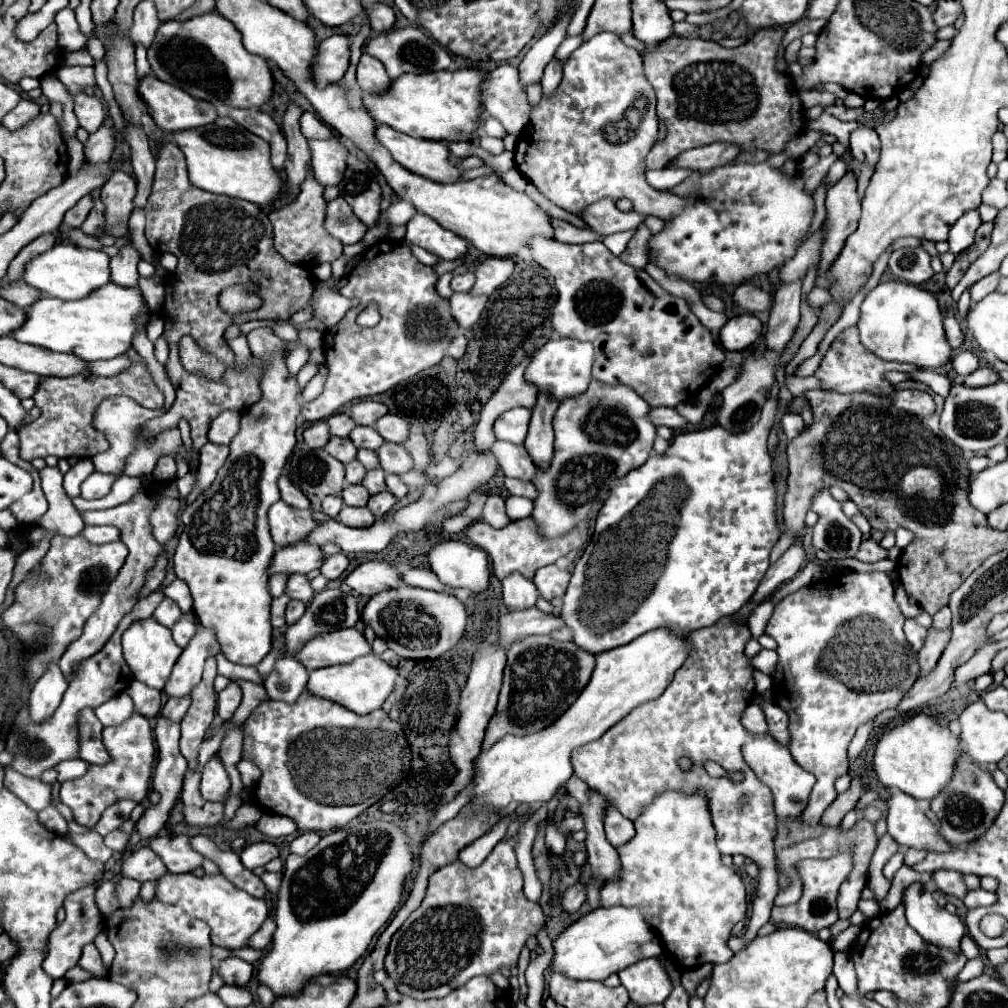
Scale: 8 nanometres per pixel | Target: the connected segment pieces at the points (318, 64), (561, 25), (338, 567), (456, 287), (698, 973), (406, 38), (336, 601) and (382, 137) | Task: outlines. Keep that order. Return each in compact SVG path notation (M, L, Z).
M336 34L318 44L316 60L314 60L314 66L310 68L312 80L318 88L326 88L342 80L348 68L348 60L350 60L348 42L350 42L348 36Z
M570 10L552 28L546 30L546 34L528 50L528 54L520 62L518 72L520 72L520 84L522 84L524 92L530 84L538 84L542 80L544 66L552 60L556 48L562 44L564 36L566 36L568 22L570 22Z
M332 554L332 556L328 556L326 560L324 560L324 564L322 564L322 568L320 568L320 572L328 578L328 580L336 580L336 578L340 578L342 574L344 574L344 570L348 568L348 558L346 558L346 554Z
M466 272L466 274L458 274L452 278L452 290L454 292L468 292L474 286L474 274Z
M702 964L700 968L692 968L692 970L684 970L682 972L682 988L688 992L688 996L694 996L696 994L696 988L702 980L706 980L712 972L712 964Z
M414 26L390 30L390 32L382 32L382 34L374 36L366 44L366 54L378 58L384 64L384 68L386 68L386 72L388 72L390 78L398 78L404 72L422 74L422 72L446 70L450 66L450 62L452 62L450 54L432 36L428 36L424 30L414 28Z
M338 588L316 592L302 620L288 626L286 652L292 656L310 636L338 628L352 628L358 618L358 602L352 592L342 592Z
M378 124L374 136L398 164L418 176L430 178L434 182L448 182L460 178L460 170L448 162L450 150L446 142L404 136L402 132L386 124Z

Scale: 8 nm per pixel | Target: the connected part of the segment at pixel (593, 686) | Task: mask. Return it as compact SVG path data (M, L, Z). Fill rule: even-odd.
M668 628L646 632L622 648L600 652L596 656L596 668L588 686L554 724L526 736L508 734L490 750L482 750L478 756L478 776L472 800L492 804L494 810L502 810L512 800L528 804L548 802L572 776L572 750L598 740L628 712L658 698L672 682L674 672L682 666L686 656L688 646L684 636L674 636Z

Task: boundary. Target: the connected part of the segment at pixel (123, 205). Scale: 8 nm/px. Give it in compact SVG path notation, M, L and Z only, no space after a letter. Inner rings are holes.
M116 170L110 180L100 188L100 200L106 206L106 230L116 238L128 232L126 222L132 212L132 198L136 192L136 182L122 170Z

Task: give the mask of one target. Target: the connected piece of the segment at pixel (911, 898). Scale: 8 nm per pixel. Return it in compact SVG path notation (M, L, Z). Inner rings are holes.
M914 882L902 892L902 906L906 908L908 924L930 944L960 950L960 938L966 934L964 922L946 912L934 898L932 890Z

